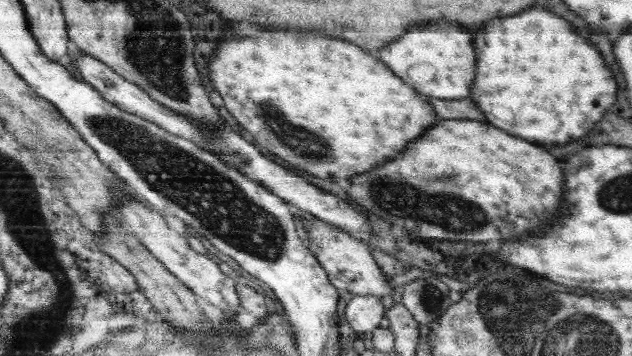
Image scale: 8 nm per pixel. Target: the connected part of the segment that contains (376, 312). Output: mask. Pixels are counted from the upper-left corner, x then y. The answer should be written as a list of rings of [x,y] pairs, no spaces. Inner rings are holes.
[[[353,295],[345,308],[345,319],[356,332],[368,333],[379,327],[384,313],[380,297]]]

